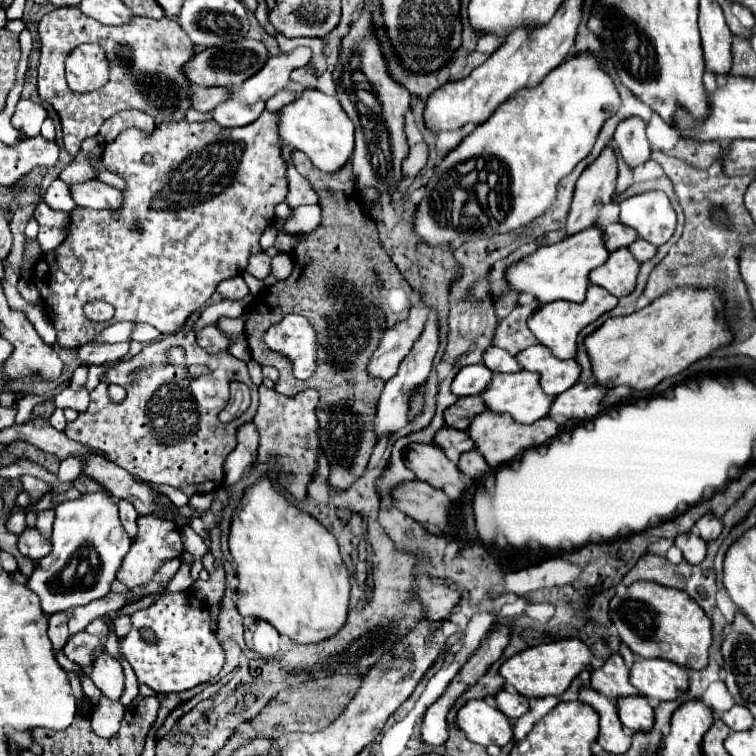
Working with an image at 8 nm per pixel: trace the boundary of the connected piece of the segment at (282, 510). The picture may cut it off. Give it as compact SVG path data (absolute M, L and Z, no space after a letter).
M260 477L260 481L254 487L246 489L246 495L238 503L236 513L234 513L234 521L232 521L232 527L230 527L230 553L232 553L233 561L237 564L237 577L240 579L240 587L238 587L238 611L240 611L242 617L252 617L252 619L268 621L270 625L276 627L278 633L290 637L298 645L312 645L312 643L326 641L326 639L334 637L346 625L348 601L350 601L350 575L348 575L348 569L346 569L346 565L344 565L344 561L342 561L342 557L338 553L336 539L314 517L308 517L308 513L300 511L298 507L292 507L286 501L286 497L280 491L274 489L274 485L272 485L272 481L268 477Z

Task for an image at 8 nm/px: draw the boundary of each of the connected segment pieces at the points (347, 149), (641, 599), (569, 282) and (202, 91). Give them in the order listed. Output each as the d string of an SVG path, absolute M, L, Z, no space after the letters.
M304 89L302 97L280 111L280 137L286 145L306 153L314 167L326 173L342 169L354 151L354 123L348 119L336 97L324 95L322 91Z
M638 581L628 587L626 599L616 597L610 601L610 621L618 627L622 643L640 657L666 659L686 669L704 669L708 665L712 621L704 609L680 589Z
M588 227L572 237L562 239L556 245L540 247L534 255L524 257L522 261L514 263L506 277L514 291L532 293L540 303L550 303L556 299L566 299L572 303L582 303L586 297L586 289L590 287L590 271L604 265L608 259L608 249L604 245L604 233L600 227Z
M194 85L194 95L192 95L192 105L194 109L208 113L212 111L216 105L220 105L222 101L226 101L230 97L230 87L198 87Z

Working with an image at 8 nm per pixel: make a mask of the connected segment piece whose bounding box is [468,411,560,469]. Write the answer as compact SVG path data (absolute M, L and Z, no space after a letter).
M484 411L484 413L476 415L468 429L468 433L472 435L472 439L476 443L476 451L480 451L484 455L484 459L488 461L488 465L492 465L492 469L508 465L514 457L522 455L524 451L548 443L550 439L554 439L558 435L558 431L560 431L558 423L552 421L550 417L544 417L532 425L522 425L522 423L516 423L508 413L494 413L494 411Z

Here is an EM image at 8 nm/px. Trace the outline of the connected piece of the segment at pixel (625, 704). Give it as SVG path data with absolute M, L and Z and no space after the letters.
M624 697L624 701L616 701L618 705L618 715L620 721L626 729L630 729L632 733L650 733L654 727L654 709L650 707L650 703L644 697Z

